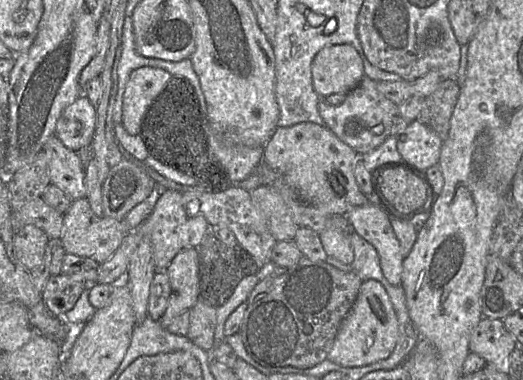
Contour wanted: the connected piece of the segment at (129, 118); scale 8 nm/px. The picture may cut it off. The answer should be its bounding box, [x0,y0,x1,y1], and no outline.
[122,66,171,135]

